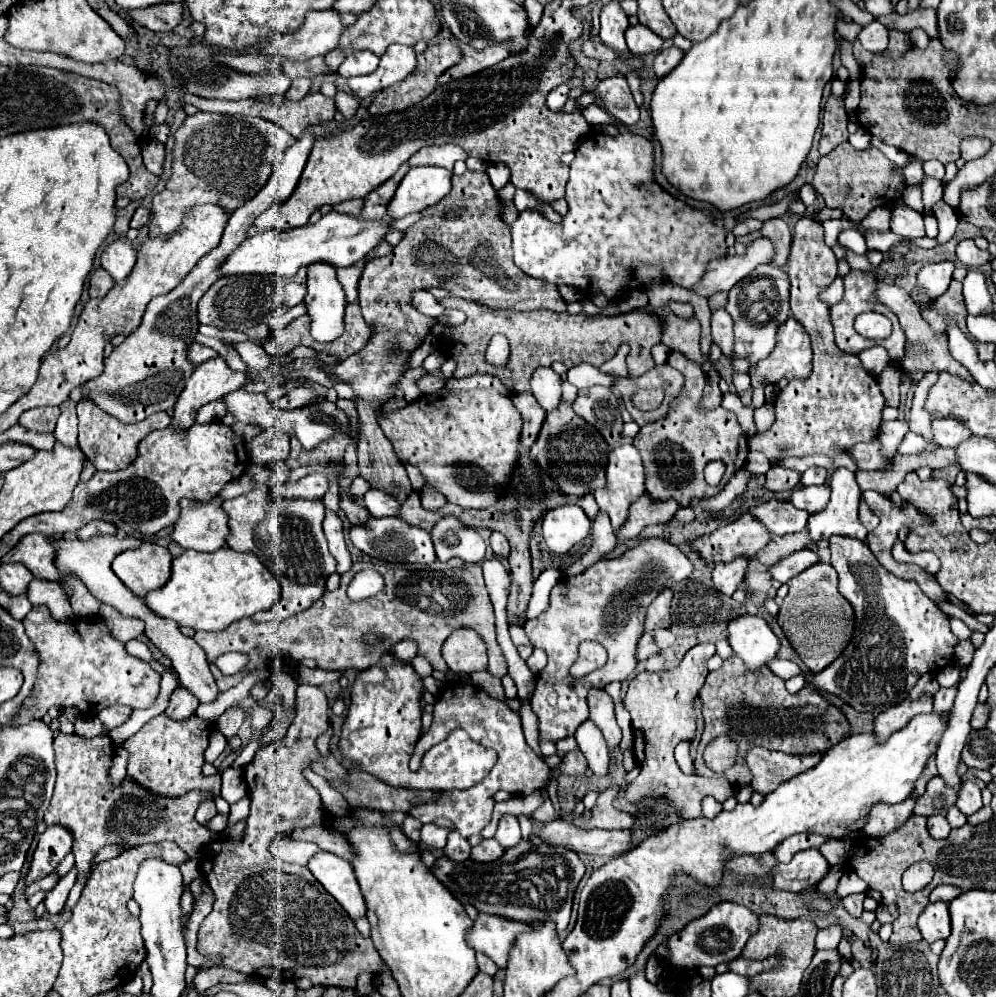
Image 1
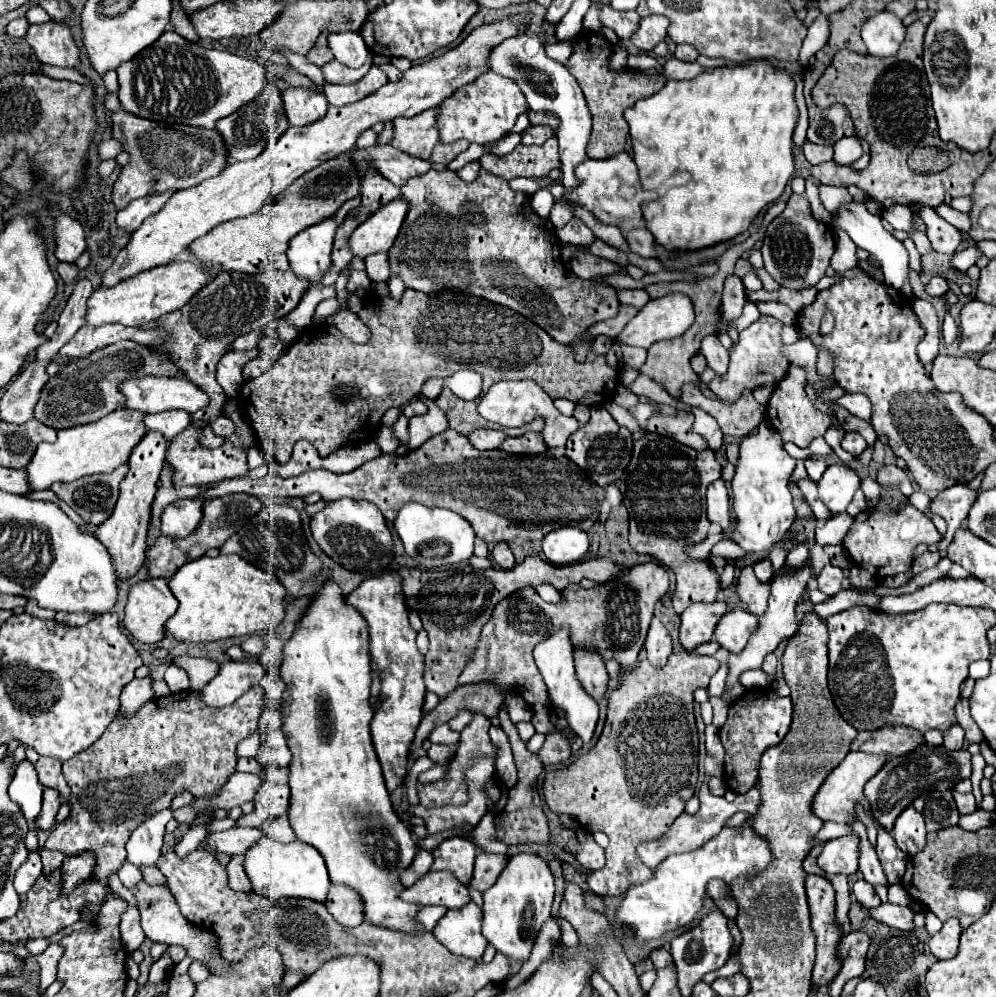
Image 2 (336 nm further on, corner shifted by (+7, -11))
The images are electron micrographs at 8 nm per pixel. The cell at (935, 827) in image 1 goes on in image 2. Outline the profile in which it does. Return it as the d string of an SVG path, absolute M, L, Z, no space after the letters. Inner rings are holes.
M908 806L900 818L896 818L896 824L892 828L892 838L900 846L902 852L908 856L914 856L926 846L926 828L924 828L924 816L914 810L914 806Z

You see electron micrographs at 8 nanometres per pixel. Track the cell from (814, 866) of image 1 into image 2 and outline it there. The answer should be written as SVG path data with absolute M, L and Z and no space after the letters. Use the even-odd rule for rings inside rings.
M846 834L844 838L834 838L824 844L822 854L818 856L818 866L828 874L854 874L858 870L860 838L856 834Z

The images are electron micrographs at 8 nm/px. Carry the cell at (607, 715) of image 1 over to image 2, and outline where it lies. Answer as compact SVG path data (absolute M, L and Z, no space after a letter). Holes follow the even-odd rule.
M584 646L574 648L574 662L576 662L576 674L582 682L582 686L588 690L588 694L596 700L600 700L608 690L608 672L604 666L604 660L594 650L584 650Z

